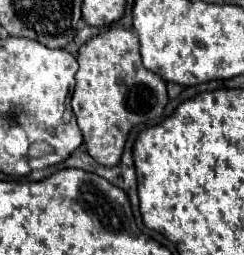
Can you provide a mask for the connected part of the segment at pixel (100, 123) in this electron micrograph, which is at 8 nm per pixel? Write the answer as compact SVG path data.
M127 28L105 30L79 48L79 56L77 56L79 72L75 74L77 84L75 84L71 106L77 116L77 124L83 132L89 156L103 166L117 166L121 162L121 154L125 150L125 142L127 142L131 128L159 120L169 102L165 80L143 66L139 48L141 48L141 44L139 44L137 34Z

